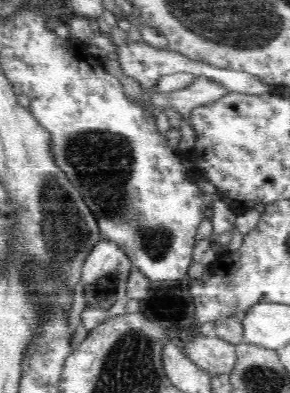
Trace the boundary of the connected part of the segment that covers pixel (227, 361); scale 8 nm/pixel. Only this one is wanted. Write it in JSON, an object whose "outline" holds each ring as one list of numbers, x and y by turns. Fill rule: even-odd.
{"outline":[[198,335,186,342,184,354,210,375,229,375,235,367,235,344,218,336]]}

